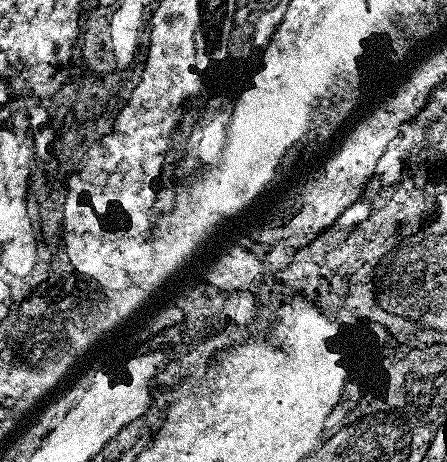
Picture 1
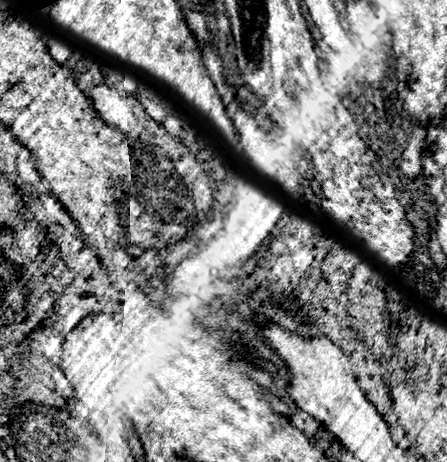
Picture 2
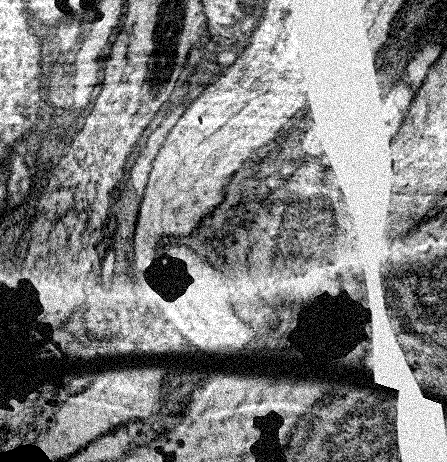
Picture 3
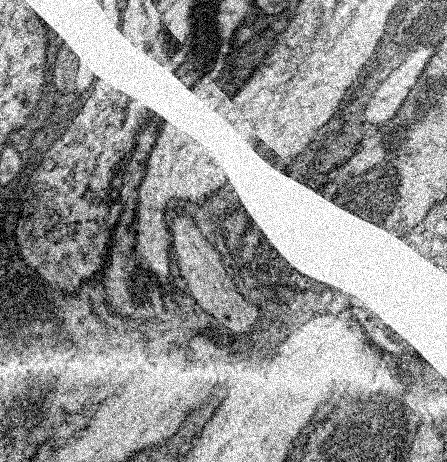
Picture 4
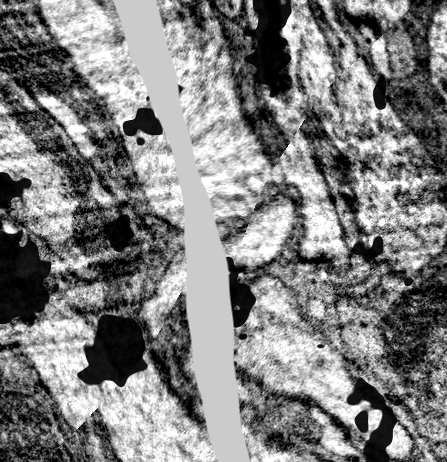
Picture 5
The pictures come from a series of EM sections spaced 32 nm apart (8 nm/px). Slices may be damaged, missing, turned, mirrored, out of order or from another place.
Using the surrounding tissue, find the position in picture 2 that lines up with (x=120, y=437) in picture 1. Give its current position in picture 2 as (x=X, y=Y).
(x=323, y=434)

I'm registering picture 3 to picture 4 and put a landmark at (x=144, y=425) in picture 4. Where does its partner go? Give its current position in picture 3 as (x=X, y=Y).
(x=139, y=387)

